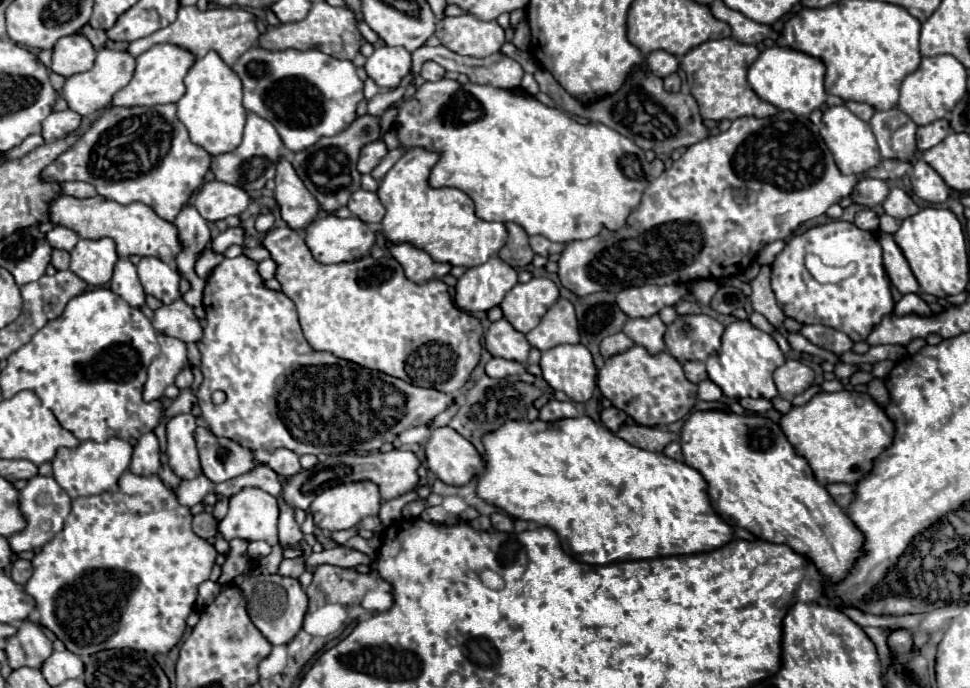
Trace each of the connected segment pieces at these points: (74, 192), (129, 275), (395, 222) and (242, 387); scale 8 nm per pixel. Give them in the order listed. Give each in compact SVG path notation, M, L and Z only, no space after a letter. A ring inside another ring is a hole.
M71 181L71 183L63 183L63 193L77 197L77 199L87 199L87 197L95 197L97 189L91 183L85 181Z
M119 259L115 265L115 273L111 279L111 291L119 295L123 301L127 301L131 307L143 307L145 305L145 291L139 283L137 269L129 259Z
M407 149L407 153L389 169L383 177L377 195L387 213L381 221L383 233L393 243L413 243L427 251L433 261L475 267L485 263L507 241L507 229L503 223L487 223L475 217L473 201L459 189L433 189L427 179L437 163L437 153L429 149Z
M247 257L223 259L213 275L206 281L203 293L203 307L207 327L203 329L203 339L197 343L201 351L201 373L203 383L199 387L199 405L203 419L209 423L209 431L215 437L229 437L249 451L275 451L279 447L291 449L297 455L337 455L347 451L377 451L385 441L395 441L395 437L417 425L429 425L439 413L449 409L455 399L437 389L423 389L401 379L389 377L381 371L371 371L359 367L351 361L339 359L331 353L311 351L303 337L301 325L297 323L295 303L281 291L271 291L263 287L257 273L257 263ZM291 365L297 365L297 411L281 411L275 399L277 377L283 375ZM223 391L227 395L225 403L213 405L211 393Z

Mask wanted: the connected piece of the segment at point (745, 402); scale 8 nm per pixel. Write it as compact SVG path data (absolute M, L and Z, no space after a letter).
M741 399L739 403L747 413L757 413L757 415L765 415L771 409L771 401L767 399Z

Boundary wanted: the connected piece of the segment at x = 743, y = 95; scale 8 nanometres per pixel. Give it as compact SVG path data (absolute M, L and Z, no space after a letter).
M727 37L705 41L681 59L681 67L687 75L687 85L699 103L703 119L735 121L737 117L771 117L773 113L779 113L777 107L759 99L747 83L747 69L757 59L757 55L759 49L755 45L739 43L737 39Z

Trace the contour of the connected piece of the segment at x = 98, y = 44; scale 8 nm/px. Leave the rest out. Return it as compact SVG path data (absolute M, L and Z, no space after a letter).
M85 25L85 27L81 29L81 33L91 41L91 45L95 47L95 51L103 49L105 43L107 43L107 35L105 35L105 31L95 31L95 29L91 29L89 25Z

